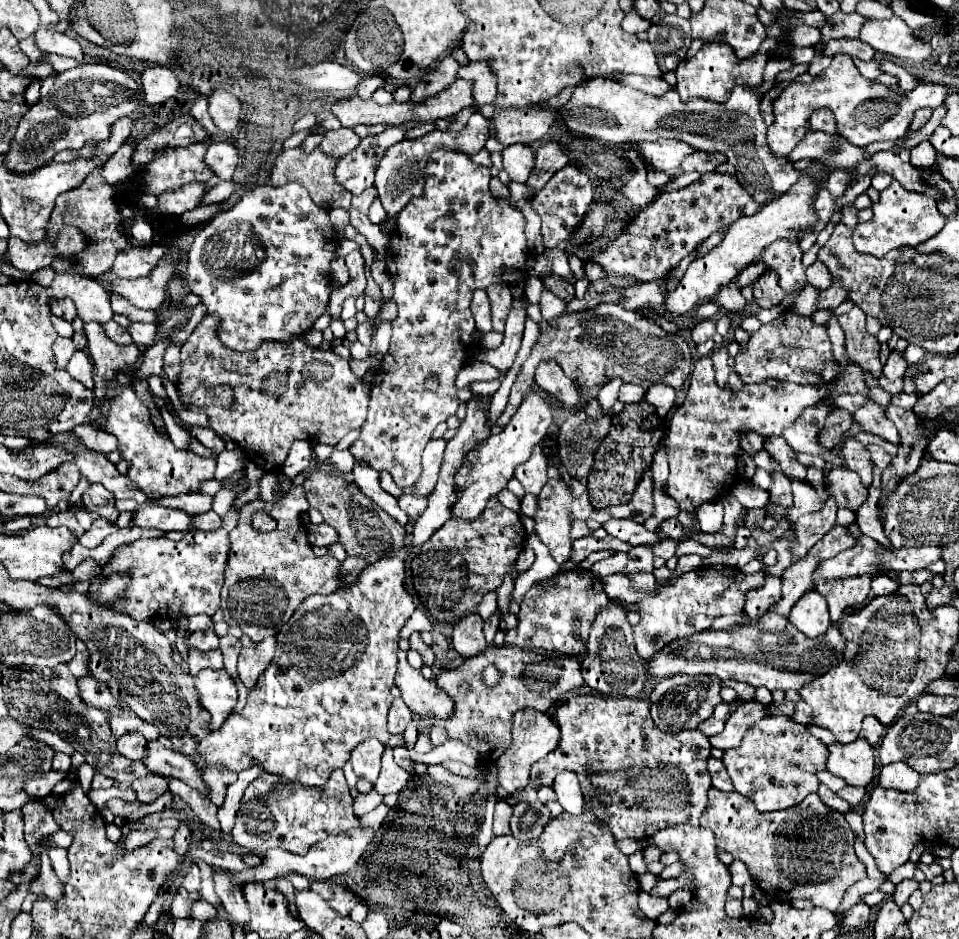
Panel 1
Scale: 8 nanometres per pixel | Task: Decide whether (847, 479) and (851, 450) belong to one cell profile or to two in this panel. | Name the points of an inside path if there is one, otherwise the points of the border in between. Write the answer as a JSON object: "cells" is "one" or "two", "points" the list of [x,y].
{"cells":"two","points":[[844,466],[849,467],[850,469],[852,469],[852,471],[855,471],[860,476],[862,485],[865,488],[867,488]]}

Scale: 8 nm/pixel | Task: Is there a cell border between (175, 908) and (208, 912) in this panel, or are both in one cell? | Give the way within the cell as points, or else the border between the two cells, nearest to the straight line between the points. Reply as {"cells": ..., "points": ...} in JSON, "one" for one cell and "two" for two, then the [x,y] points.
{"cells":"two","points":[[190,916],[194,903],[203,898]]}

